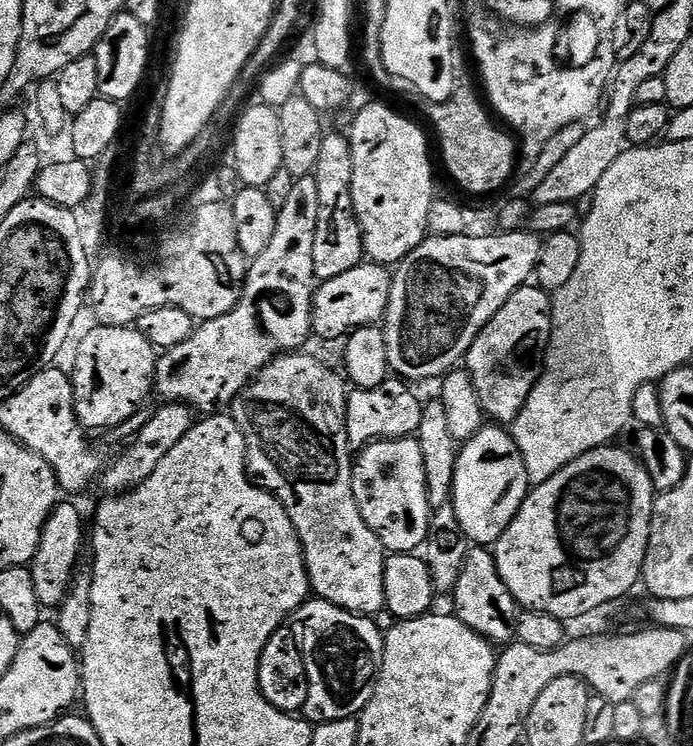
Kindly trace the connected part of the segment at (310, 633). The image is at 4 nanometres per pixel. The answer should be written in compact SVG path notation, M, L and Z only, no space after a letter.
M309 598L294 613L295 619L304 620L304 632L299 637L300 648L304 653L306 680L309 683L309 694L302 709L303 719L309 724L325 724L339 720L351 720L359 717L376 689L376 679L380 677L380 663L384 657L384 632L376 625L375 619L358 616L347 612L345 608L334 606L319 598Z

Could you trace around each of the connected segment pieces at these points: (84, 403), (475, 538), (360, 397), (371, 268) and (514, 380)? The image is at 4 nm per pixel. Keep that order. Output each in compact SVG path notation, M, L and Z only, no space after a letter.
M96 326L93 329L93 332L88 332L81 338L80 349L76 352L76 365L70 368L72 393L80 427L85 430L91 430L91 428L107 430L130 419L145 406L147 396L153 395L158 352L135 327L101 328Z
M485 426L474 438L463 441L456 459L454 470L454 486L452 487L451 505L458 514L458 523L466 534L466 538L476 546L492 546L502 538L502 534L514 522L522 502L528 497L530 485L526 474L526 462L522 462L522 454L514 442L511 431L500 426Z
M389 378L386 382L382 382L382 386L353 391L348 398L346 414L349 445L359 450L376 440L399 440L411 437L422 422L423 409L424 404L416 397L415 391L400 378Z
M362 262L338 278L323 281L312 297L312 332L324 340L343 341L355 328L376 326L383 321L390 302L392 272L383 264Z
M539 286L518 289L502 306L502 310L498 310L498 314L490 318L490 322L470 346L466 357L468 377L474 382L474 390L478 392L478 402L485 417L497 425L511 426L518 414L522 414L522 406L526 406L526 398L530 398L540 373L544 370L544 357L548 355L548 343L552 337L552 301L553 297Z

